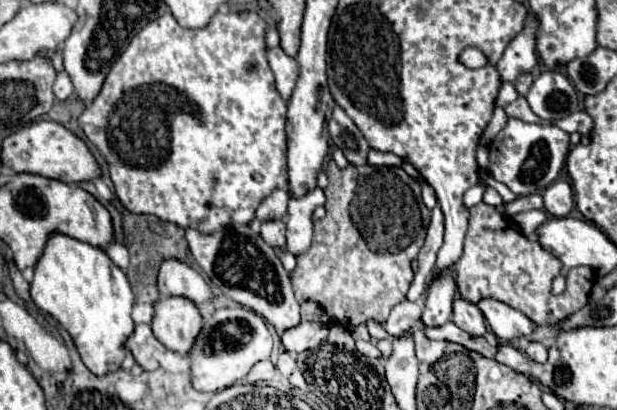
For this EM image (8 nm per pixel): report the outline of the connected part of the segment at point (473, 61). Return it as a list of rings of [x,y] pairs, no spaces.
[[[466,48],[459,56],[459,61],[471,69],[483,67],[488,60],[485,55],[477,48]]]

